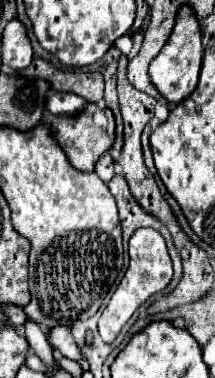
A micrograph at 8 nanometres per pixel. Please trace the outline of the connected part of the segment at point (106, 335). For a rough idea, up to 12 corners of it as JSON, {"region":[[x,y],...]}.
{"region":[[140,228],[130,266],[98,330],[114,342],[120,328],[172,278],[164,238]]}

